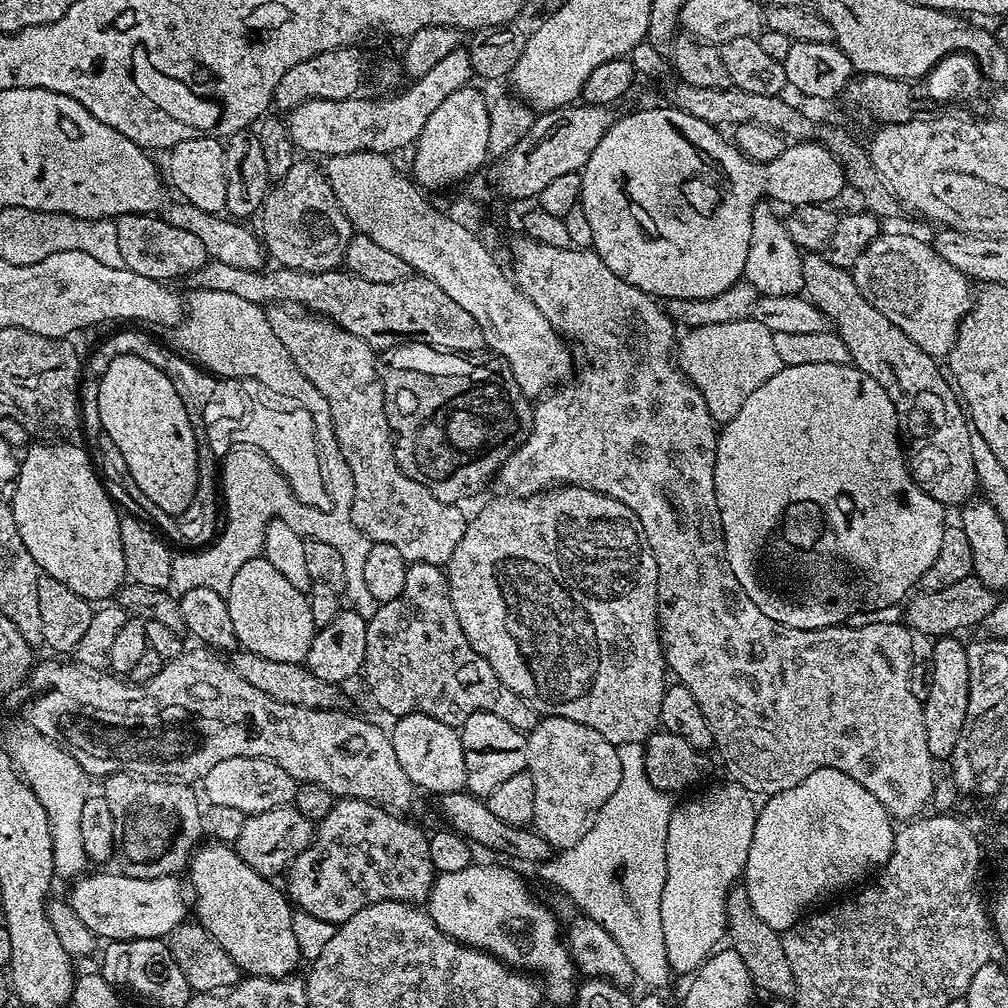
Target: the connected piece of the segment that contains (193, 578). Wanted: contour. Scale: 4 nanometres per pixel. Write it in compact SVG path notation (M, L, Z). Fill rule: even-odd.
M233 446L222 456L222 508L226 519L219 529L218 535L211 544L199 550L184 550L172 558L171 587L177 593L194 590L194 586L207 586L209 590L218 590L227 594L230 582L234 582L234 574L246 566L256 556L261 555L264 547L264 531L270 520L281 520L290 526L299 536L318 542L326 542L334 546L338 554L342 554L342 562L346 562L346 586L343 595L351 607L364 620L377 610L374 594L366 587L366 557L370 555L373 541L369 540L354 527L347 511L331 515L321 515L319 511L309 511L307 506L298 502L284 480L284 475L263 456L256 448Z

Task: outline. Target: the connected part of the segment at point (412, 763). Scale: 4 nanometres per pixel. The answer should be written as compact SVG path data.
M421 712L399 717L393 724L396 725L390 728L392 749L410 783L435 794L465 791L466 758L457 729Z

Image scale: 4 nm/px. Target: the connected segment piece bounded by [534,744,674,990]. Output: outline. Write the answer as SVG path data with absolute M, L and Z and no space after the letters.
M622 744L619 749L622 782L618 782L610 802L602 806L594 826L572 848L557 851L549 860L535 865L534 872L546 883L561 888L583 915L602 925L622 946L635 979L656 990L673 975L667 962L659 906L667 874L667 824L674 801L650 782L644 769L643 744Z

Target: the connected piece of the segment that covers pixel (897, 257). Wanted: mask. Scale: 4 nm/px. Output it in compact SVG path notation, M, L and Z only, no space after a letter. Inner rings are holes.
M885 231L862 250L858 262L854 262L850 271L854 282L858 282L858 290L862 290L866 302L870 302L874 310L882 310L882 314L886 314L886 318L890 318L890 322L894 322L894 326L898 326L902 334L910 338L910 342L922 346L926 354L937 358L947 357L948 351L956 341L960 322L974 303L974 288L968 285L971 284L969 277L954 270L954 266L950 266L946 258L939 256L929 241L927 244L908 232Z

